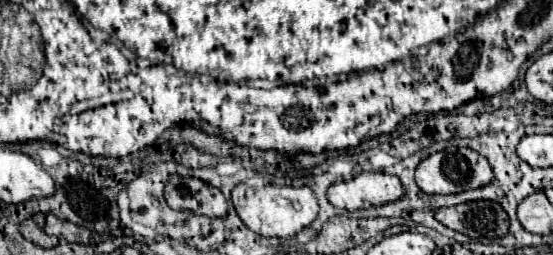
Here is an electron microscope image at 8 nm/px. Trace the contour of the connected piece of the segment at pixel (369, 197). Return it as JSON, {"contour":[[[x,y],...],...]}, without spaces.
{"contour":[[[360,173],[352,181],[342,181],[328,189],[328,201],[346,211],[394,203],[402,195],[406,195],[402,181],[384,173]]]}

